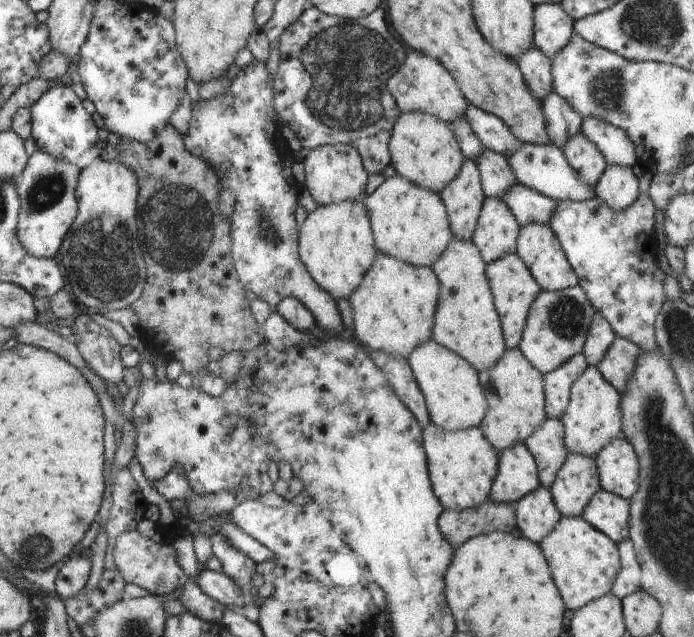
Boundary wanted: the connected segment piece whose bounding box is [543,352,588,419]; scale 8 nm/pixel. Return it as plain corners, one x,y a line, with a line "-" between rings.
582,352
572,356
560,368
543,374
545,411
548,418
562,418
569,403
571,386
587,368
588,362

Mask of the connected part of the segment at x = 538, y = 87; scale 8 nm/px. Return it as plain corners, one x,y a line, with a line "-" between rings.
534,47
522,52
522,56
518,57
517,65
518,70
522,71
522,78
532,92
532,96
544,102
546,96
553,91
550,58

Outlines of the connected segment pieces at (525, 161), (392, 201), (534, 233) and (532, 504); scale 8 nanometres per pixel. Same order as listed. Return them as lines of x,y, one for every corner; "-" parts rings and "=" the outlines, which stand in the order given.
524,143
518,150
514,150
510,156
507,156
508,164
516,176
518,183
546,195
553,200
563,201
584,201
595,196
594,188
588,186
577,172
574,172
564,156
564,151
557,146
534,145
=
398,176
386,177
384,182
367,195
364,204
378,251
412,264
431,267
453,239
450,222
441,193
430,192
=
526,224
526,226
521,226
517,236
517,253
520,260
526,264
526,268
530,270
530,274
540,286
541,291
558,292
579,284
576,272
570,266
550,225
=
542,486
536,492
523,496
514,507
516,524
522,537
534,544
540,544
562,518
550,490

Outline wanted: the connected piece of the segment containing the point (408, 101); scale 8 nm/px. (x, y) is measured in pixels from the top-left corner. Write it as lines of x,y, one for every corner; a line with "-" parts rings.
414,49
406,54
406,60
399,65
398,72
387,77
386,84
402,114
424,112
424,114
438,118
440,122
444,122
450,127
451,124
454,124
454,120
465,118
464,112
468,110
469,102
464,98
457,81
450,72
438,60

